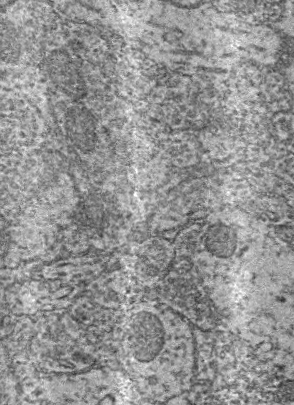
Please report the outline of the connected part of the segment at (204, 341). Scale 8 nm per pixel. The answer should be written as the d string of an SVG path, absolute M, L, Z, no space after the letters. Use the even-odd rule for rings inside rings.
M198 327L192 328L195 342L194 380L212 383L220 376L215 366L216 330L203 331Z

